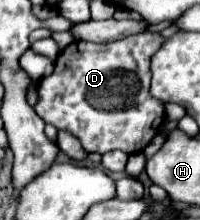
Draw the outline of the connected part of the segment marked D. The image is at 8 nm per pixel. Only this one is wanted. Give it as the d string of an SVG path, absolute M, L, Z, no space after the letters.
M145 32L105 44L95 44L85 40L69 44L57 56L53 74L39 82L41 100L35 106L35 112L43 118L43 122L53 124L59 130L61 128L69 130L73 136L77 136L85 152L99 152L99 154L105 154L109 150L123 150L127 154L141 152L159 132L159 126L165 118L165 102L153 98L149 92L149 82L151 82L149 62L165 40L167 38L163 38L159 32Z

